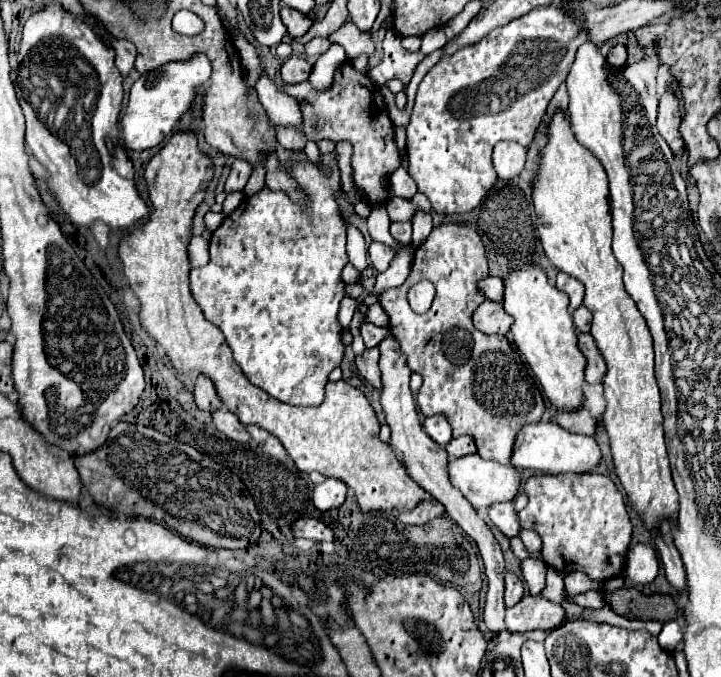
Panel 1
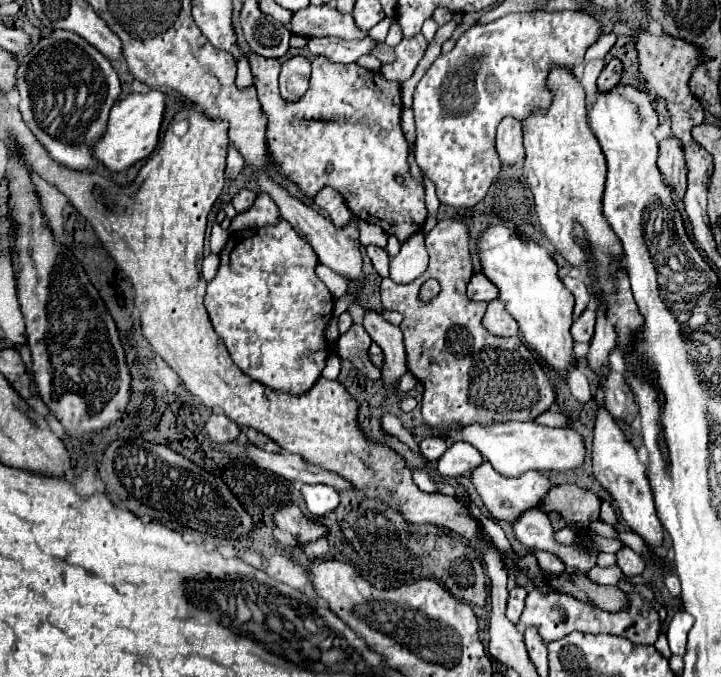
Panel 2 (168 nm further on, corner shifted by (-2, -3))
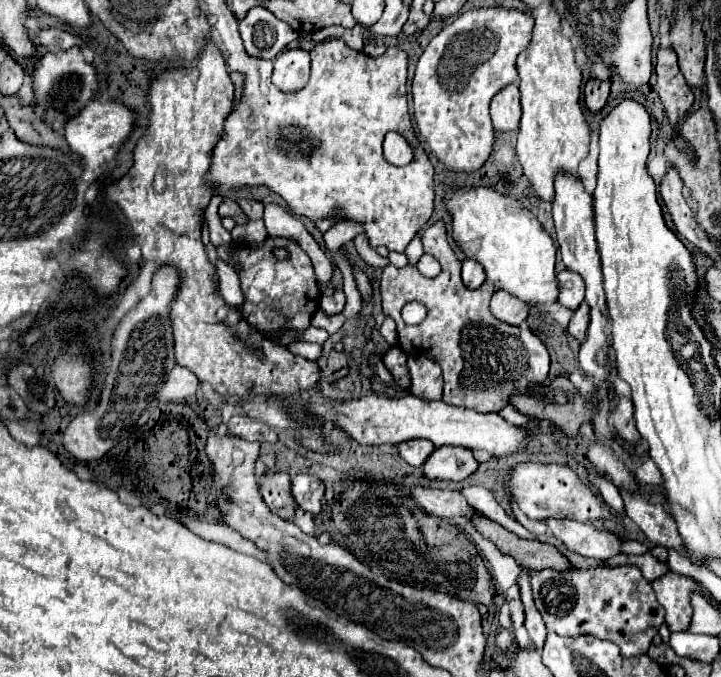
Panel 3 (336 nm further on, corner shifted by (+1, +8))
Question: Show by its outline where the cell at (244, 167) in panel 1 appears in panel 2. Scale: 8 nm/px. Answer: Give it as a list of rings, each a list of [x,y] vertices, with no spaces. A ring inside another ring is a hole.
[[[241,190],[241,192],[233,198],[233,208],[241,214],[241,212],[245,212],[245,210],[251,208],[251,204],[255,202],[255,198],[257,198],[257,194],[255,194],[253,190]]]

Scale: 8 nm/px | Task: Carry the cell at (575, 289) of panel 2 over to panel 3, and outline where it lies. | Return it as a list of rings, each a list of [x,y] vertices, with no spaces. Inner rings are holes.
[[[570,269],[558,273],[560,281],[560,303],[572,311],[578,309],[578,305],[584,299],[584,279],[578,273],[572,273]]]

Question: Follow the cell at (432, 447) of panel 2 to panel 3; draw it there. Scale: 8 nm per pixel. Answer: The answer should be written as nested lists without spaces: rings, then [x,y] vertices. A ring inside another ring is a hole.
[[[412,439],[398,445],[400,457],[412,467],[422,467],[432,451],[434,451],[432,441],[424,441],[424,439]]]

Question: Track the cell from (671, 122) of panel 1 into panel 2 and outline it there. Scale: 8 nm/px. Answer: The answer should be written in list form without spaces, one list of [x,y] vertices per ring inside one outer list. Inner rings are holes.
[[[669,138],[663,140],[659,144],[659,160],[657,160],[657,168],[663,174],[663,182],[673,188],[675,196],[679,200],[683,200],[685,196],[685,188],[687,188],[687,168],[685,168],[685,160],[683,160],[683,150],[679,140]]]

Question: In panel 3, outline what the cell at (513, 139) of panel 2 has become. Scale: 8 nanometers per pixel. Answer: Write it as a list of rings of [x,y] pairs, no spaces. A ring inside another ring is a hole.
[[[508,85],[490,103],[492,125],[500,133],[518,131],[520,125],[520,93],[518,85]]]

